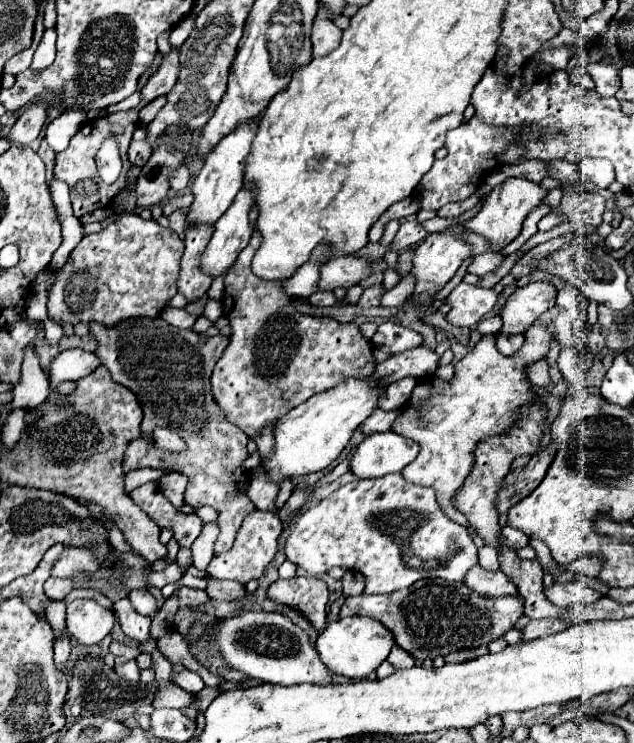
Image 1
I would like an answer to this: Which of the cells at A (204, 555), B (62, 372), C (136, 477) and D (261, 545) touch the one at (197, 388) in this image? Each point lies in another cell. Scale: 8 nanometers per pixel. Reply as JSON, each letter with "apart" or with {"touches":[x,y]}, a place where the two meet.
{"A":{"touches":[216,538]},"B":{"touches":[98,357]},"C":{"touches":[148,467]},"D":{"touches":[237,533]}}

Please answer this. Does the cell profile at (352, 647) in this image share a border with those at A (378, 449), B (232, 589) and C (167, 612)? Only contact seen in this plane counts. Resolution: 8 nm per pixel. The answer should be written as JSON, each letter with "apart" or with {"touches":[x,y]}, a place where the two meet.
{"A":"apart","B":"apart","C":"apart"}

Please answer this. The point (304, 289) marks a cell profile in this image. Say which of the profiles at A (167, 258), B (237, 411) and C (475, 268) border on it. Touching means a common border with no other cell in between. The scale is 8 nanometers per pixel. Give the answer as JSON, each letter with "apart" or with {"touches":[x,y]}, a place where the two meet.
{"A":"apart","B":{"touches":[284,291]},"C":"apart"}

